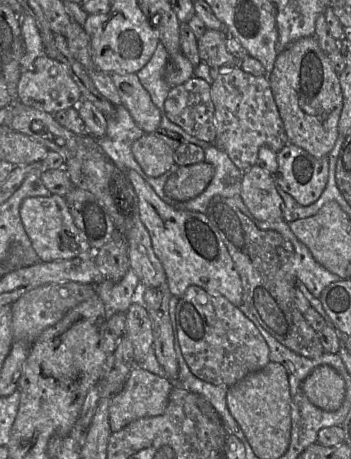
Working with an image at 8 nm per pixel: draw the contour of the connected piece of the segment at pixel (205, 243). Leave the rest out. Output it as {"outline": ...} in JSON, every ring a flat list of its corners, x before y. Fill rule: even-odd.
{"outline":[[128,170,126,174,138,198,140,220,149,232,152,248,165,270,167,285,172,295,180,298,189,286,196,285,208,292,225,297,239,307,243,302,241,278,220,233,207,215,173,208,164,202,136,171]]}

